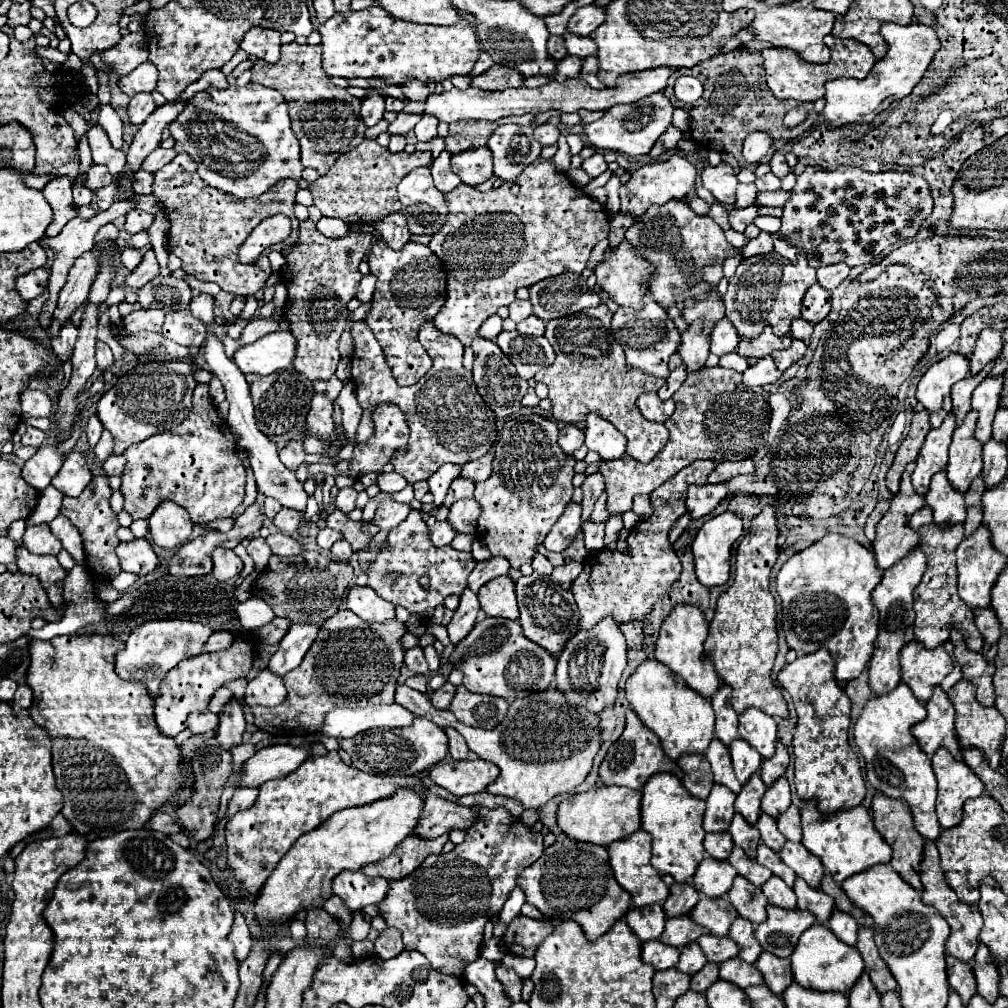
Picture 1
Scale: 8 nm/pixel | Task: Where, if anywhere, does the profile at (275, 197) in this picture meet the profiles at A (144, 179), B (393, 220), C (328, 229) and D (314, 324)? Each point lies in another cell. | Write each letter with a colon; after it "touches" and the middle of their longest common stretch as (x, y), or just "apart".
A: touches (153, 183)
B: apart
C: apart
D: touches (299, 231)

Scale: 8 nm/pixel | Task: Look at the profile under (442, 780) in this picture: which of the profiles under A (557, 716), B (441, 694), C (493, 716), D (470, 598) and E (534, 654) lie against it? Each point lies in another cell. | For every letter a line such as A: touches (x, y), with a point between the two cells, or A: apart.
A: touches (494, 764)
B: apart
C: apart
D: apart
E: apart

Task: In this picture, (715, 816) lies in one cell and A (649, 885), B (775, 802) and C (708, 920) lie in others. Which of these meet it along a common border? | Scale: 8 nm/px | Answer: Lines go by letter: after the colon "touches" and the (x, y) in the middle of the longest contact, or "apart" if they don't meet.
A: apart
B: apart
C: apart

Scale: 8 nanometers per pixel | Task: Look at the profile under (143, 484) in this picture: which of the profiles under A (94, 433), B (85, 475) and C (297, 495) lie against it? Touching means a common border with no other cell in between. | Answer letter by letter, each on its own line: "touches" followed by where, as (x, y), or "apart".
A: apart
B: apart
C: touches (233, 433)

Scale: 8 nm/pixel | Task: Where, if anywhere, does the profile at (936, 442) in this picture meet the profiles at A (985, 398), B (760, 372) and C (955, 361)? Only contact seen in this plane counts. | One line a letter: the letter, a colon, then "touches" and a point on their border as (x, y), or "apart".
A: apart
B: apart
C: touches (942, 421)

